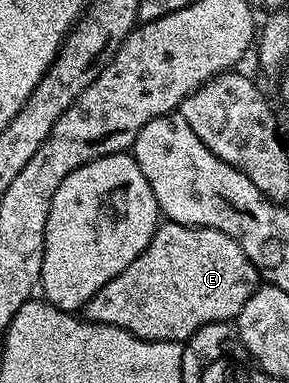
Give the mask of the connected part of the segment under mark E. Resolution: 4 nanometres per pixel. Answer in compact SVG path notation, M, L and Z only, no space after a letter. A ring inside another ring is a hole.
M161 221L150 244L82 307L87 321L117 326L148 342L187 343L211 322L231 323L261 281L260 271L226 232Z

